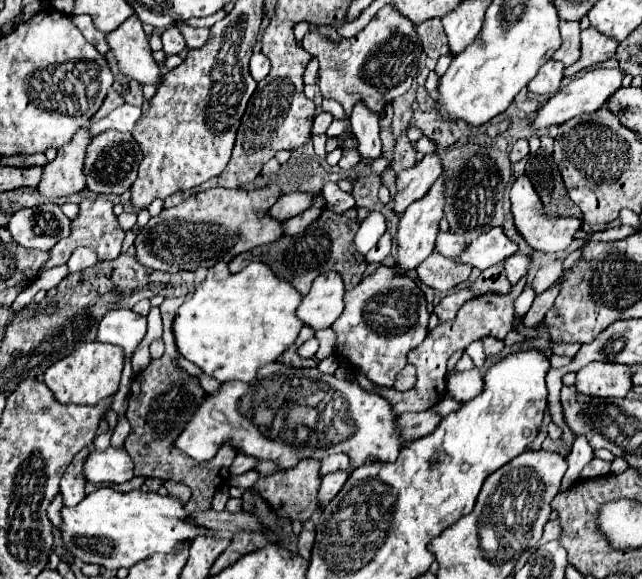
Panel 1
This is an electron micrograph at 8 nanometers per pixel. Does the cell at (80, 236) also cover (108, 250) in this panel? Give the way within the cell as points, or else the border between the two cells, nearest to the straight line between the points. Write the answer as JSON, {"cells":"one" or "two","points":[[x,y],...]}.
{"cells":"one","points":[[102,244],[106,251]]}

